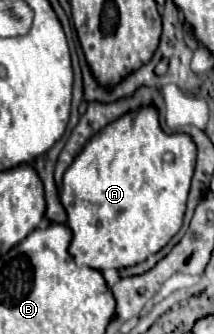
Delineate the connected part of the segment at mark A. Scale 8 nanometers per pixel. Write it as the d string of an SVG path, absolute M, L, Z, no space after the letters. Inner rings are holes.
M152 104L130 110L94 134L64 172L60 190L60 202L68 214L66 224L74 234L70 254L76 258L76 262L96 270L124 268L144 262L150 254L156 254L160 248L164 248L182 226L196 154L198 148L190 136L184 132L166 134L162 130L158 108ZM166 152L174 154L174 162L164 162Z

